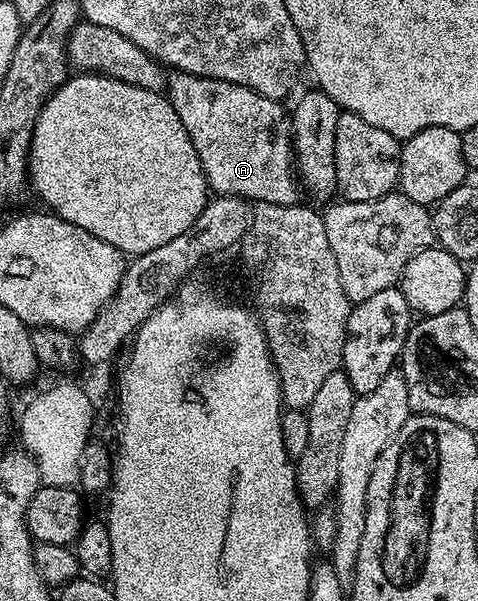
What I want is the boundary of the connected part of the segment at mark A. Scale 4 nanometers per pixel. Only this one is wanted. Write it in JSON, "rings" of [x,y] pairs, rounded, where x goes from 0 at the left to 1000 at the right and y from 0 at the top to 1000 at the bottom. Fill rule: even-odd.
{"rings":[[[374,116],[351,123],[345,155],[400,228],[444,319],[467,328],[494,324],[498,331],[582,338],[588,344],[623,336],[613,213],[582,166],[561,165],[523,145],[416,130]]]}

